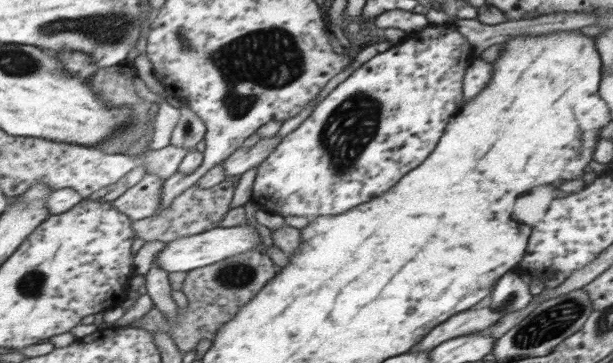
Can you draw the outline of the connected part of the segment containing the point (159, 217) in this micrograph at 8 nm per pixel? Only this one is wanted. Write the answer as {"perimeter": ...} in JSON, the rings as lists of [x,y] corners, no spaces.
{"perimeter":[[[225,179],[210,188],[202,188],[196,184],[190,185],[188,189],[176,196],[176,199],[172,201],[172,206],[166,207],[148,218],[133,221],[134,238],[142,238],[144,243],[152,240],[167,243],[176,238],[200,234],[220,226],[221,220],[232,207],[234,186],[236,186],[236,182]]]}

